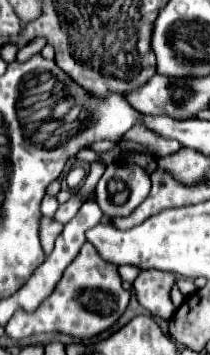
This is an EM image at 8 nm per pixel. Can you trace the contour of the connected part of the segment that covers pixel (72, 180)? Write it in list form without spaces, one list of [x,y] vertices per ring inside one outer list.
[[[74,166],[66,176],[66,182],[70,188],[75,189],[86,177],[86,171],[79,166]]]

